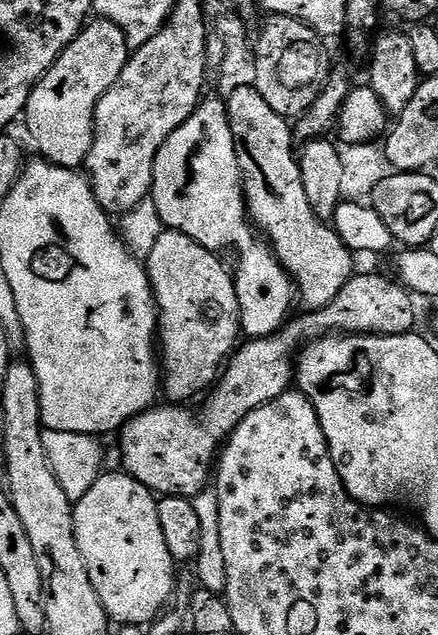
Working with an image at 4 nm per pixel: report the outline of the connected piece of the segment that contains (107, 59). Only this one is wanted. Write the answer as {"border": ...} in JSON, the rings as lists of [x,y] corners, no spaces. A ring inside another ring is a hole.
{"border":[[[101,18],[88,22],[76,39],[63,50],[61,57],[57,57],[54,65],[43,74],[42,81],[31,91],[25,112],[27,131],[42,158],[59,167],[72,169],[82,168],[86,164],[89,149],[95,140],[95,110],[101,97],[105,97],[105,93],[113,85],[113,81],[121,77],[121,69],[125,69],[128,58],[129,48],[125,33],[121,33],[117,25]]]}

